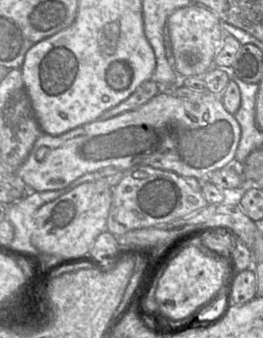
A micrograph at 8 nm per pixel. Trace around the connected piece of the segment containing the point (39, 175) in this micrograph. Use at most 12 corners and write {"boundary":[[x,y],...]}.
{"boundary":[[158,93],[59,136],[16,175],[29,191],[106,167],[184,178],[234,163],[221,95]]}

